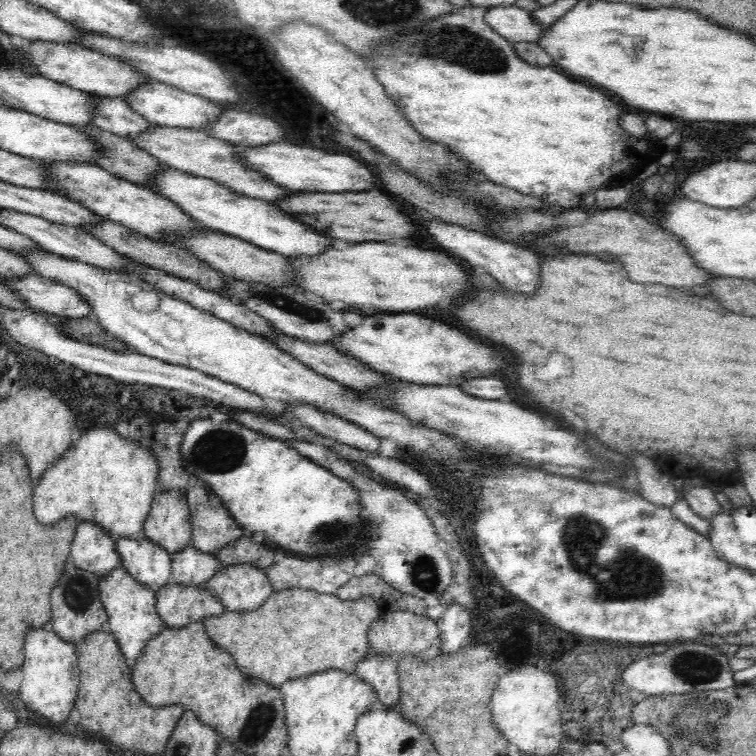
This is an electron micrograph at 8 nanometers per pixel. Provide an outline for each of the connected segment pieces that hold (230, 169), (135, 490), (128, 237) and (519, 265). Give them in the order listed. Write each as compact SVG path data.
M151 125L142 130L138 136L128 138L136 147L144 149L164 164L182 172L187 172L192 176L209 178L227 186L232 192L243 194L244 196L258 198L261 201L274 202L278 198L287 198L291 192L284 187L272 183L270 179L264 179L258 171L248 169L244 162L238 158L236 146L230 145L222 139L212 137L204 130L180 129L168 126Z
M94 428L78 440L74 448L67 450L34 485L34 510L40 522L61 521L70 516L75 516L78 523L82 521L96 522L100 529L108 531L112 541L120 537L141 538L143 526L148 518L152 501L157 493L158 465L154 455L138 445L136 441L120 438L110 428Z
M101 218L92 222L92 224L82 224L78 228L90 233L93 238L96 238L99 242L105 244L107 248L114 250L118 255L124 257L133 258L136 262L142 262L144 265L148 265L154 268L160 268L166 273L189 280L194 284L199 284L202 288L209 290L210 292L222 293L222 290L226 290L225 276L216 270L212 270L208 264L204 261L198 260L196 256L192 255L189 250L183 250L180 247L174 245L168 245L158 241L152 241L147 237L142 237L141 234L135 232L135 230L128 229L123 224L117 224L106 218Z
M427 219L422 222L422 225L426 227L425 234L430 234L436 240L436 244L440 244L450 254L464 258L472 266L482 266L502 286L506 286L514 292L526 292L526 294L532 294L538 288L538 256L534 252L526 252L508 242L500 242L484 232L468 230L450 222Z

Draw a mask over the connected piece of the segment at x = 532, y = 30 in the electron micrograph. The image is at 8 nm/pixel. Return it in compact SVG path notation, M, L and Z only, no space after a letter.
M515 5L485 8L484 21L510 44L521 41L536 43L541 38L542 25L538 25L528 11Z

